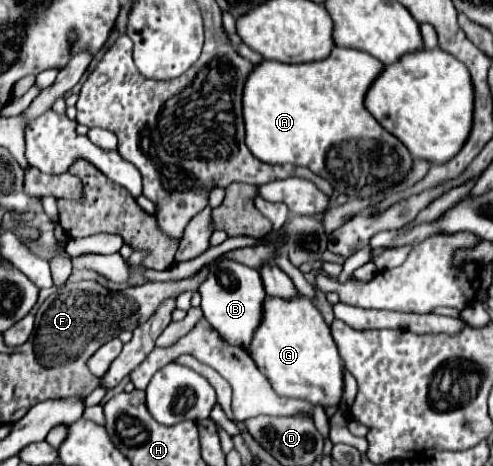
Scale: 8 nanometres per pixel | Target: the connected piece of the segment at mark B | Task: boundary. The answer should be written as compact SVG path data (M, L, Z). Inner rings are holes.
M222 259L210 267L210 275L198 287L202 297L202 311L206 321L226 339L230 345L238 345L248 349L252 335L262 319L262 303L266 299L266 291L260 279L260 273L252 267L246 267L232 259Z

